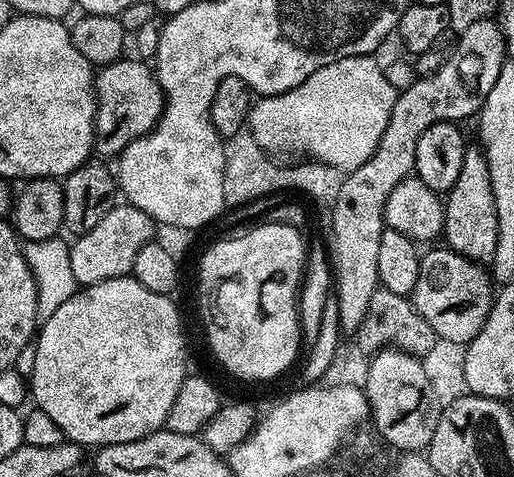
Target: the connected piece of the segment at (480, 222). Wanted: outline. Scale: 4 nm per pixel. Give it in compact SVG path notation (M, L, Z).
M469 144L465 148L462 171L458 171L458 179L454 179L454 187L448 190L443 202L443 244L471 261L491 263L498 247L498 215L494 207L489 167L479 144Z

